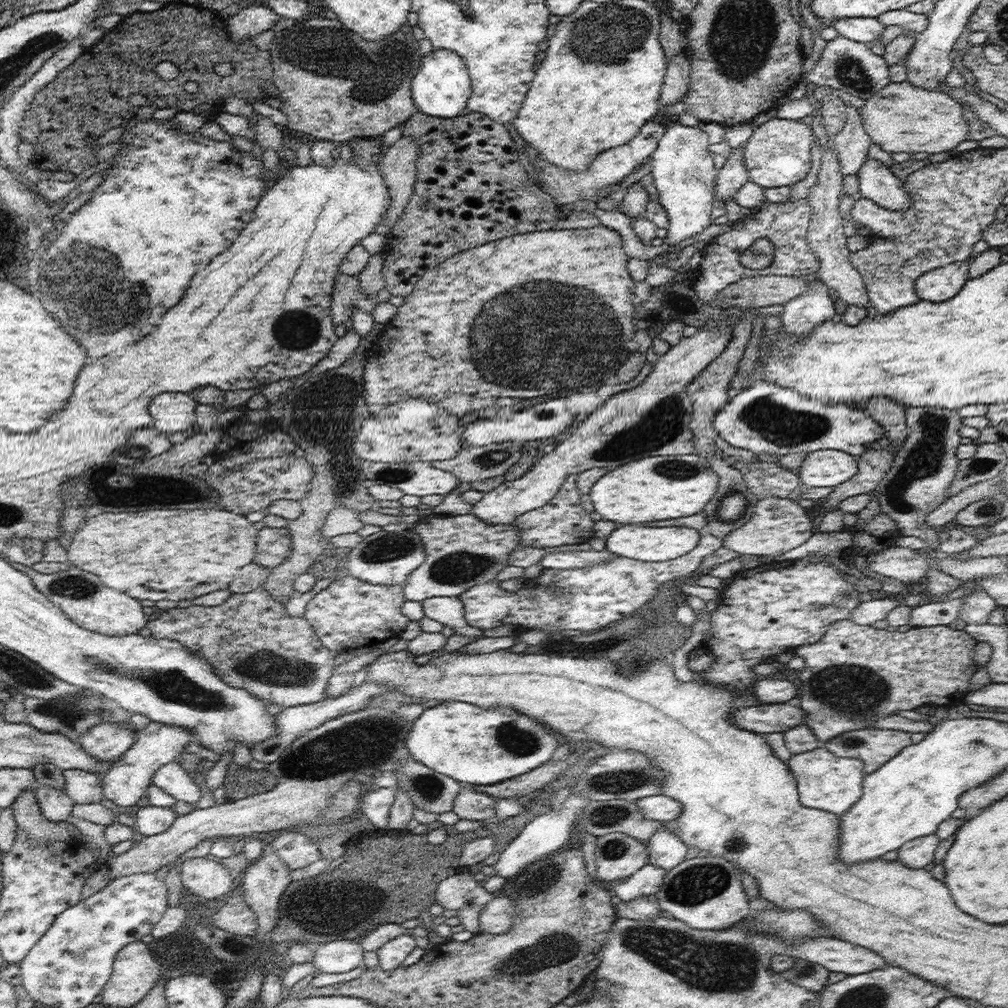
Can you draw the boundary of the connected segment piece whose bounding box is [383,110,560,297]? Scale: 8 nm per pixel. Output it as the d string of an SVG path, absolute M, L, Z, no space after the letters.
M416 111L404 124L403 135L412 135L420 144L421 152L417 158L416 185L414 192L406 205L405 211L402 212L400 218L391 230L388 236L389 242L386 246L385 261L383 268L383 279L385 288L390 292L391 296L408 296L418 282L418 279L428 270L434 269L438 264L448 260L454 254L486 244L490 241L500 240L508 236L514 236L522 233L534 231L550 230L554 224L559 221L556 213L559 211L559 205L556 204L553 196L548 194L542 187L532 184L528 178L528 172L520 165L518 161L518 148L516 142L512 139L510 132L498 121L492 120L489 116L483 115L481 112L466 111L464 114L455 116L454 118L440 118L438 116L428 116L422 111Z

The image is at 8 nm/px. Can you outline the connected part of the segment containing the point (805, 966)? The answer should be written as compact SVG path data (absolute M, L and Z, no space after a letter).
M796 958L790 970L780 972L788 982L804 987L810 992L820 993L828 985L829 970L820 964Z

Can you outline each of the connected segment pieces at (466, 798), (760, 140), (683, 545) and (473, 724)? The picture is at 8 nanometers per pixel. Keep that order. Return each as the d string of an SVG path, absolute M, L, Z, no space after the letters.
M466 788L455 798L453 811L461 819L489 821L495 818L495 801L485 792Z
M775 117L758 127L753 127L751 137L742 148L749 181L762 188L778 188L792 186L803 180L811 167L810 149L814 136L812 127L800 123L799 120Z
M626 524L615 528L606 540L606 549L619 556L644 562L662 562L688 554L700 540L694 528L668 526L668 528L649 528L642 524Z
M446 702L424 709L413 722L405 745L414 760L458 782L476 786L501 783L551 760L558 736L532 718L510 708L478 708L468 702Z

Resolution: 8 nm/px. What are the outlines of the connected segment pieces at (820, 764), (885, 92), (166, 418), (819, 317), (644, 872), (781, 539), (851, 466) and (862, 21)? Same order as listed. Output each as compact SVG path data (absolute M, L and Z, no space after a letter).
M820 746L808 752L792 755L788 764L795 776L799 801L802 806L843 815L861 799L865 777L863 760L840 758L826 747Z
M906 80L890 82L873 94L861 110L861 121L871 142L891 154L915 153L917 156L946 152L968 140L969 128L963 106L940 88L926 90Z
M166 392L150 402L153 428L167 435L195 426L196 401L188 393Z
M817 278L805 293L783 303L784 311L780 317L793 340L808 339L815 326L832 319L836 312L830 295L831 290Z
M648 863L633 876L626 878L624 882L612 886L612 890L615 896L622 899L622 902L656 895L662 887L665 875L666 871Z
M767 496L760 498L754 515L748 518L748 522L742 528L727 534L723 546L741 554L778 558L784 552L802 546L814 534L814 524L804 509L799 503L788 499L788 497Z
M825 449L806 455L797 475L807 487L835 487L852 478L857 470L857 458L842 450Z
M870 17L838 19L832 25L839 35L869 45L878 40L885 30L885 26L877 18Z

